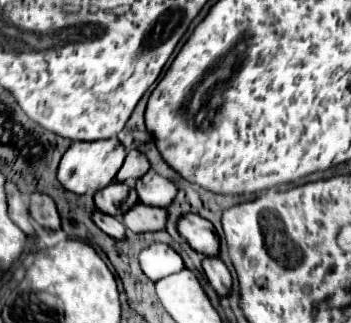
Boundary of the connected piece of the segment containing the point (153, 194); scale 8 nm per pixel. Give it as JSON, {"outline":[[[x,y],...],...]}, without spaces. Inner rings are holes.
{"outline":[[[153,169],[147,171],[141,179],[137,179],[135,189],[139,193],[139,199],[143,205],[153,205],[153,207],[169,207],[171,201],[175,199],[175,183],[161,177]]]}

